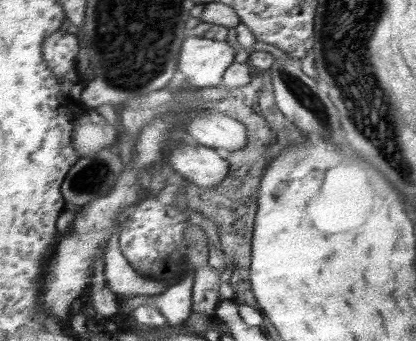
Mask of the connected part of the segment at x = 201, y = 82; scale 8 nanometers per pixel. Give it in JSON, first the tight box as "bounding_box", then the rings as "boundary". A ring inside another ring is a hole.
{"bounding_box":[178,36,236,88],"boundary":[[[188,36],[178,52],[178,71],[184,75],[186,86],[207,88],[221,85],[224,72],[236,51],[227,41]]]}

